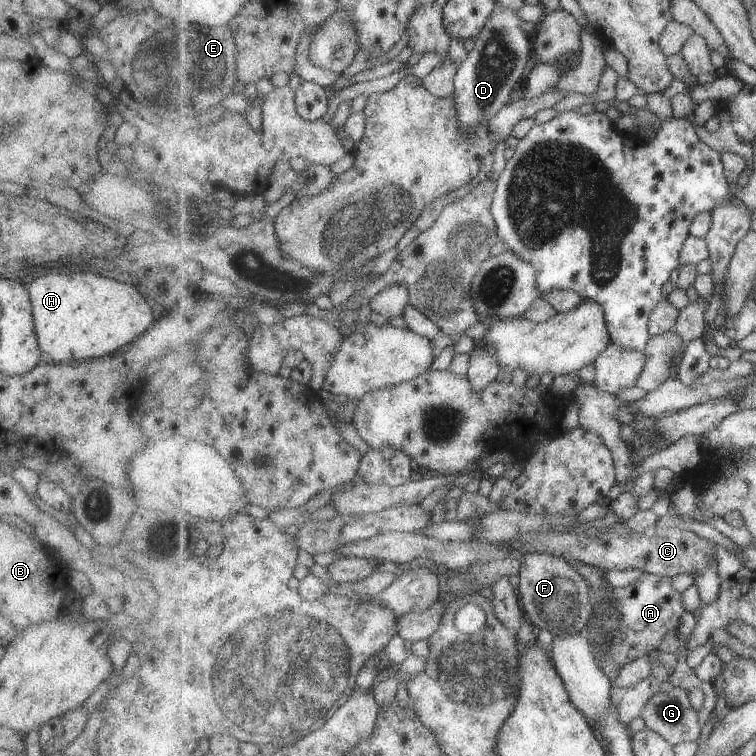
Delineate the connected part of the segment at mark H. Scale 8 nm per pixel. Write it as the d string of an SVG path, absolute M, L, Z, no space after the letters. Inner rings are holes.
M92 272L47 274L24 285L33 317L33 330L40 351L54 363L76 363L115 354L127 342L135 340L154 322L152 300L147 300L134 285Z

